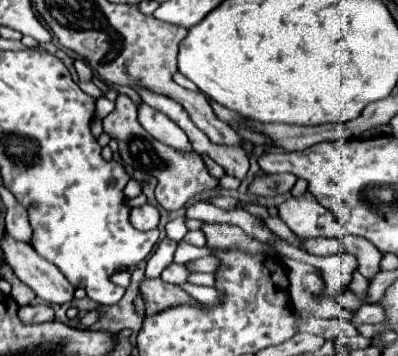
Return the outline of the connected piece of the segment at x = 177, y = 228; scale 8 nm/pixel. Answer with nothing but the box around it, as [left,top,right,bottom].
[165,215,189,242]

